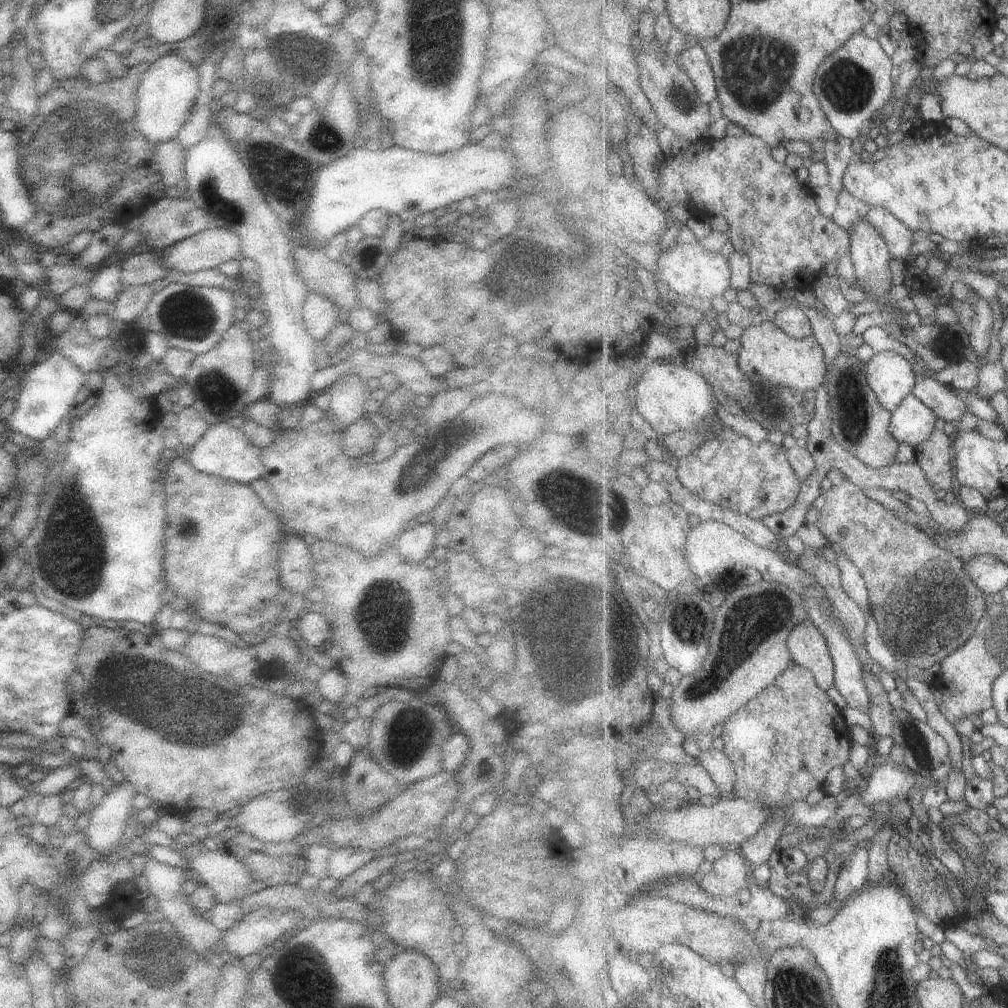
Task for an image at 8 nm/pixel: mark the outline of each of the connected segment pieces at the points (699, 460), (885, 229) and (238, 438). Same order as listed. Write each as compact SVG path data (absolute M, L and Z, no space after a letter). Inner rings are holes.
M729 426L721 429L717 438L709 438L693 453L679 459L676 467L680 482L697 497L751 519L763 520L786 512L796 505L802 492L803 482L791 467L785 446L771 444L767 439L755 444Z
M881 206L871 207L864 220L873 228L877 228L877 232L881 232L881 236L887 242L891 257L904 262L915 242L914 231Z
M222 421L208 426L205 435L189 450L187 461L193 469L207 475L223 476L227 480L249 485L264 474L261 454L261 450L246 439L241 429L233 428L229 421Z

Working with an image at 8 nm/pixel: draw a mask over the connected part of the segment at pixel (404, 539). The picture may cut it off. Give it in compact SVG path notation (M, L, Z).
M427 522L423 526L415 526L407 532L403 532L399 536L399 554L405 562L417 564L423 562L431 550L433 550L433 542L435 542L435 534L433 534L433 524Z

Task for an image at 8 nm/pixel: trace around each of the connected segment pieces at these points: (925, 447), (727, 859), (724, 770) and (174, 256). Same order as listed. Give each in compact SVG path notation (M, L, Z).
M940 428L926 441L924 444L917 446L916 450L916 462L920 464L929 480L929 483L934 487L935 491L944 490L949 491L951 486L954 486L956 481L955 470L955 455L953 454L954 442L951 442L951 438L941 432Z
M724 852L724 855L715 861L715 868L706 876L703 876L699 886L707 890L712 896L725 896L731 898L736 896L741 888L748 889L750 874L755 872L753 864L747 865L749 861L743 852L741 855L733 852Z
M716 748L707 749L701 752L698 758L699 765L705 768L706 773L711 776L711 780L717 784L717 789L721 790L721 797L729 800L738 799L733 793L736 773L732 768L731 761L723 754L723 751Z
M209 226L159 255L166 269L195 273L204 269L217 269L217 266L227 261L241 262L241 246L239 238L233 232Z

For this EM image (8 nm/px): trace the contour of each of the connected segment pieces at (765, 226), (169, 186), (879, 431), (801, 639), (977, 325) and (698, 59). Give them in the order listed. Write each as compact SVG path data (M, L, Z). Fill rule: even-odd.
M745 132L739 138L704 138L677 155L661 152L663 157L656 167L658 192L655 202L665 212L670 206L683 203L686 208L697 208L707 215L722 215L730 224L729 238L734 249L748 255L752 263L752 282L777 291L781 288L795 291L814 285L815 276L819 278L823 274L829 260L838 263L849 259L852 253L850 236L847 230L821 215L812 190L799 182L795 170L791 170L787 164L775 162L771 158L771 149L763 139ZM749 186L758 189L758 200L747 201L742 196L744 189Z
M174 139L156 146L154 158L166 197L188 198L184 172L185 151Z
M856 354L839 355L828 365L826 376L827 391L830 393L830 416L832 421L832 436L847 450L852 456L861 460L865 465L872 468L881 469L882 467L893 464L900 449L900 443L893 437L890 426L892 425L892 412L886 410L879 402L877 394L872 390L868 382L867 363L861 362Z
M810 620L796 627L789 636L789 651L795 664L812 672L817 685L826 691L836 682L836 667L828 640Z
M979 294L976 296L977 299L973 303L975 318L971 324L967 324L965 330L970 339L969 348L977 354L977 357L984 357L991 346L995 310L985 298L981 298Z
M701 44L687 47L685 51L681 52L678 56L678 64L691 78L702 102L708 105L715 98L719 98L720 92L717 87L716 72L713 71L709 56Z

